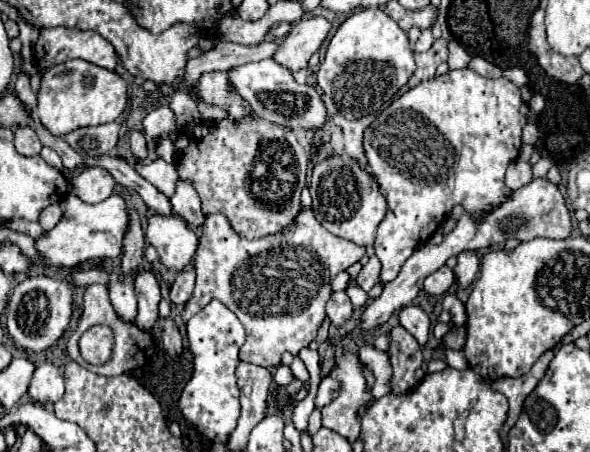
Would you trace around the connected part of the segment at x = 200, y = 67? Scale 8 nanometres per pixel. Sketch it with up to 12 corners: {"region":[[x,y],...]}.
{"region":[[220,41],[212,51],[188,61],[184,83],[206,71],[228,71],[268,59],[278,45],[254,47]]}

